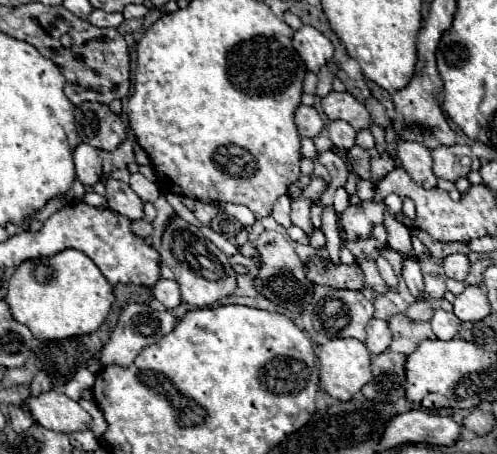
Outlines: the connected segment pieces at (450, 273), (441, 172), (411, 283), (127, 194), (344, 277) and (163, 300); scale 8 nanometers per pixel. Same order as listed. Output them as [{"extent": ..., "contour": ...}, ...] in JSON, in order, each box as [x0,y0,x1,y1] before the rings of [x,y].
[{"extent":[443,255,471,281],"contour":[[[449,255],[443,259],[445,275],[455,281],[465,281],[469,267],[471,267],[471,261],[467,259],[467,255]]]},{"extent":[431,145,479,181],"contour":[[[467,145],[437,147],[431,151],[431,155],[433,155],[433,173],[441,179],[457,181],[459,177],[467,177],[471,169],[479,169],[479,159]]]},{"extent":[403,257,423,301],"contour":[[[407,257],[407,261],[403,263],[403,279],[409,287],[409,291],[413,293],[413,297],[419,301],[423,299],[423,275],[421,275],[421,269],[419,269],[419,263],[417,259],[413,257]]]},{"extent":[105,179,143,221],"contour":[[[107,179],[105,187],[107,187],[105,197],[109,201],[109,209],[117,211],[119,215],[125,215],[131,221],[143,219],[143,201],[139,201],[135,191],[127,183],[117,179]]]},{"extent":[305,255,363,289],"contour":[[[319,255],[309,257],[305,263],[307,279],[319,287],[335,287],[335,289],[363,289],[363,269],[353,265],[337,265],[331,259],[323,259]]]},{"extent":[153,279,181,309],"contour":[[[159,279],[157,285],[153,287],[153,293],[155,293],[155,299],[165,309],[175,309],[177,305],[181,305],[181,291],[179,291],[179,285],[175,281]]]}]

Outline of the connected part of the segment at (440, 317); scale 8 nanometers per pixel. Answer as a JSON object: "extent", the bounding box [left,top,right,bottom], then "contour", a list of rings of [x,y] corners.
{"extent":[431,309,461,341],"contour":[[[439,309],[439,311],[435,311],[435,315],[433,315],[433,319],[431,319],[431,325],[433,325],[433,333],[435,333],[439,339],[449,341],[449,339],[457,337],[461,321],[459,321],[453,313],[447,313],[447,311]]]}

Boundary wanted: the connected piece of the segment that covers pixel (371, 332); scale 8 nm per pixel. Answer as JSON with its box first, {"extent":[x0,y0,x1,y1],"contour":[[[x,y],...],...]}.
{"extent":[367,319,393,355],"contour":[[[371,319],[369,325],[367,325],[367,349],[373,353],[373,355],[379,355],[383,351],[389,349],[389,343],[391,343],[393,335],[391,335],[391,329],[387,325],[387,321],[381,321],[381,319]]]}

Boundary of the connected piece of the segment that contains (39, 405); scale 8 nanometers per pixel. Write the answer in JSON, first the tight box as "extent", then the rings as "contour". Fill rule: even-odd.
{"extent":[23,391,91,433],"contour":[[[47,391],[39,397],[29,397],[23,401],[25,413],[31,413],[33,421],[45,429],[59,433],[75,433],[91,427],[91,415],[73,399],[63,393]]]}

